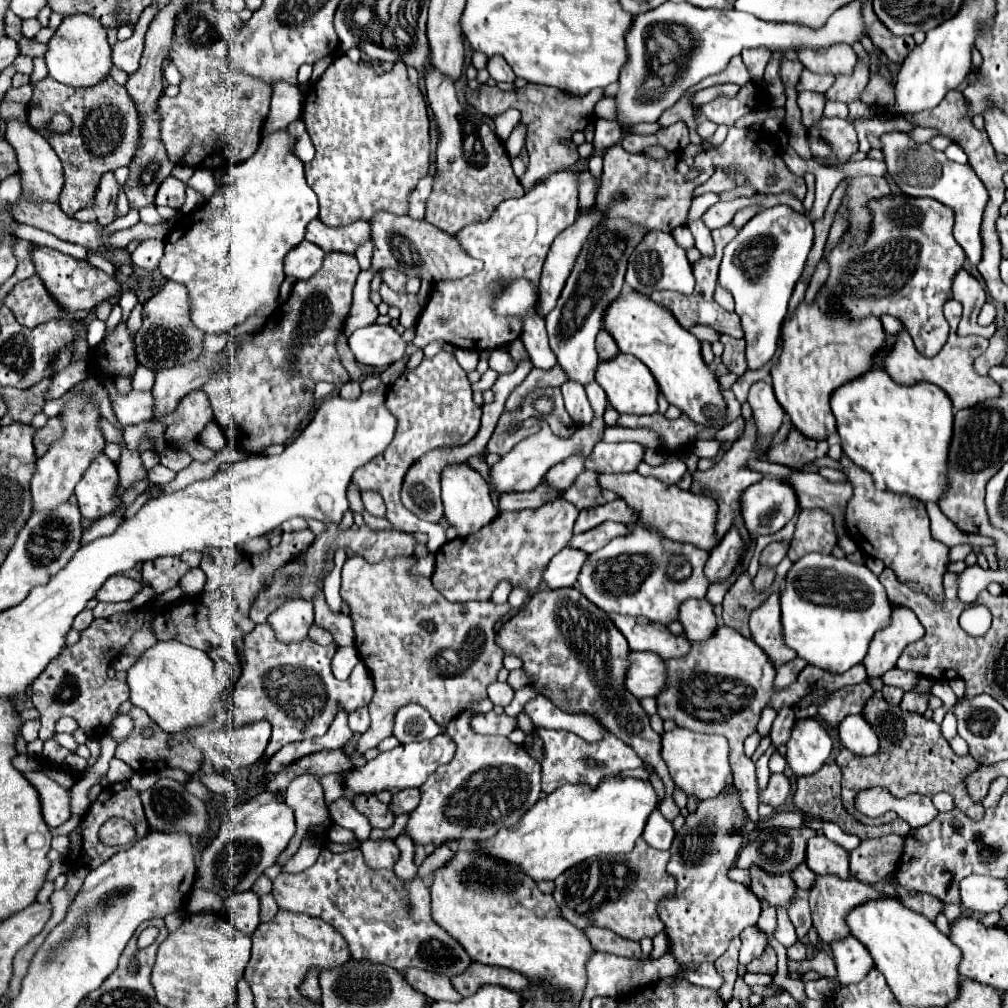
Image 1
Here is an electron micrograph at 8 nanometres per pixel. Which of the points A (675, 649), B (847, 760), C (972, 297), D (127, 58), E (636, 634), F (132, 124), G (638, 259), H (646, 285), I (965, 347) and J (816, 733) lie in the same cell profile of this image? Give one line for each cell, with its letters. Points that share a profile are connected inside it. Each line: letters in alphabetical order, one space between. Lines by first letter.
A E
B
C
D
F
G H
I
J

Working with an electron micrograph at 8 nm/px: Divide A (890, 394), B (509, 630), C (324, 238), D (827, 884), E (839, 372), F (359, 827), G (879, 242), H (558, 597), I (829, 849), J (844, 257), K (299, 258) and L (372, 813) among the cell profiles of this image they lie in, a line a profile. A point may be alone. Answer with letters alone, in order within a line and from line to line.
A
B H
C
D
E
F
G J
I
K
L

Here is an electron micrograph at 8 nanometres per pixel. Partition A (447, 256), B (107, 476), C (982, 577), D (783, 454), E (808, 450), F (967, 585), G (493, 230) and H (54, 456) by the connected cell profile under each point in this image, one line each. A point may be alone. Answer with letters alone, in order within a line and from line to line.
A
B
C F
D E
G
H

